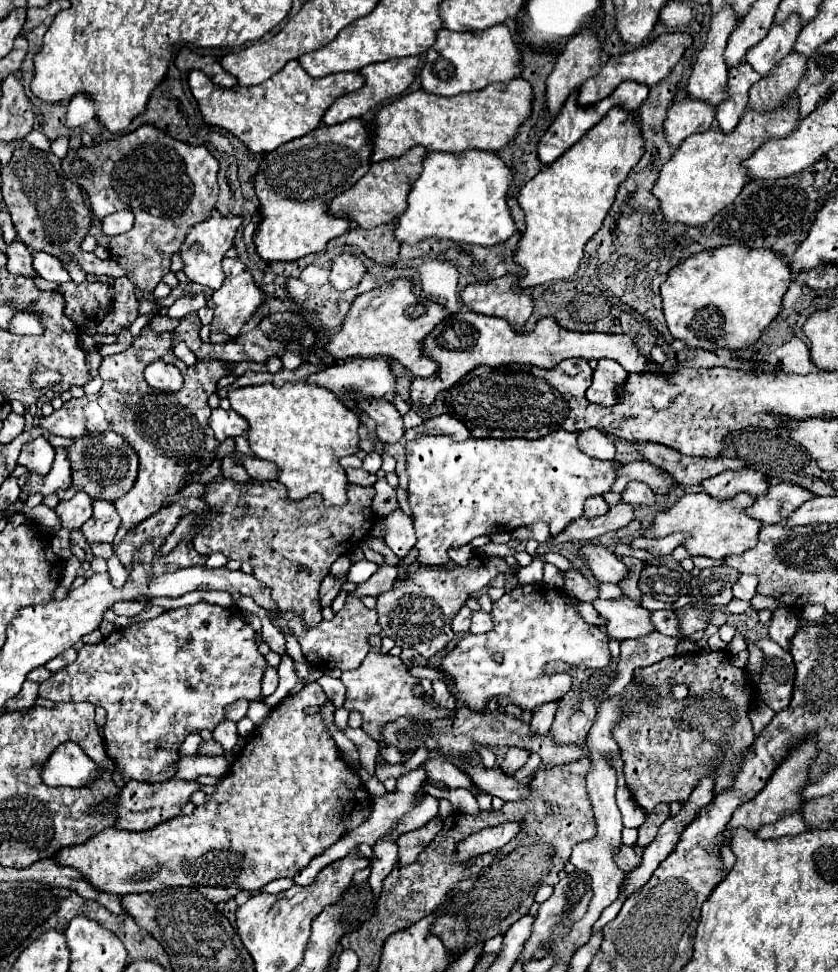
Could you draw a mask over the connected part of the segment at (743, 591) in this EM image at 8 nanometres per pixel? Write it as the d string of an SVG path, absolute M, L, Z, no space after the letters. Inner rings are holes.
M741 575L737 585L733 585L733 595L737 599L749 601L757 593L755 589L757 589L757 577L753 577L753 575Z

